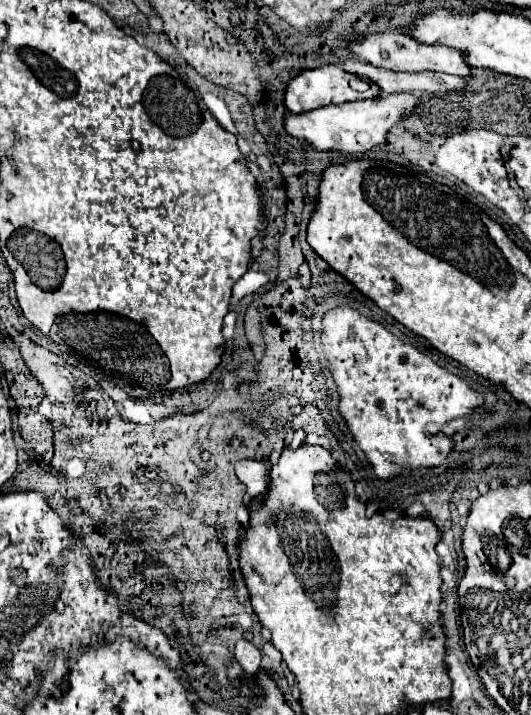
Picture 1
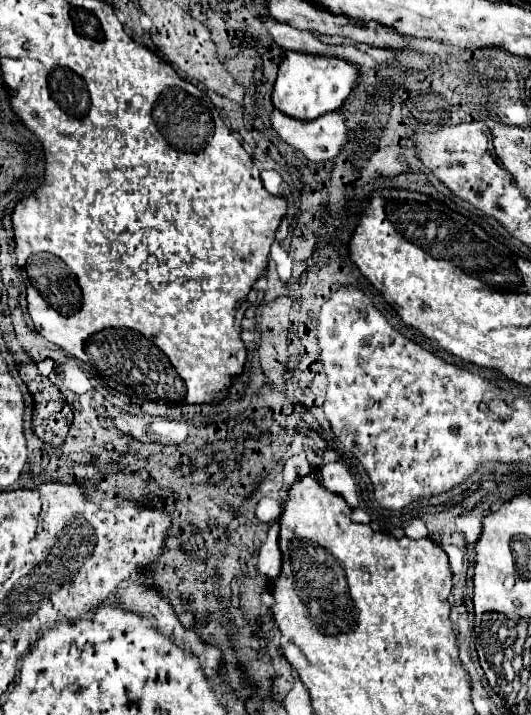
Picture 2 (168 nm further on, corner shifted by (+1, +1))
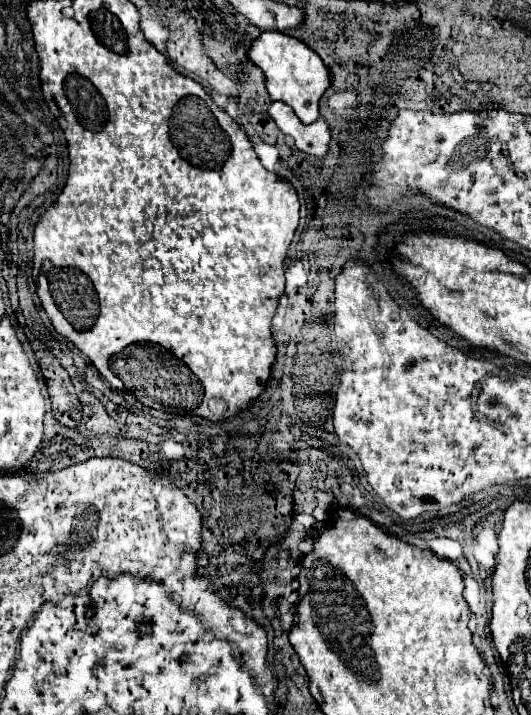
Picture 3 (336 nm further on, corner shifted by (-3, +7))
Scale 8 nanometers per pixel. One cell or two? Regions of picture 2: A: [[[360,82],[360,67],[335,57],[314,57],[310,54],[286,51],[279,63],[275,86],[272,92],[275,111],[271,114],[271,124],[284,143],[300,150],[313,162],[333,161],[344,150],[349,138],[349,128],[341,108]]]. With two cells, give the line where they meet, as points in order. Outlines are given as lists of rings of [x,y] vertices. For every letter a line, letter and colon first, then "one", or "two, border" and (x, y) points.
A: two, border (275, 109), (305, 120), (313, 119), (326, 111), (340, 109)

